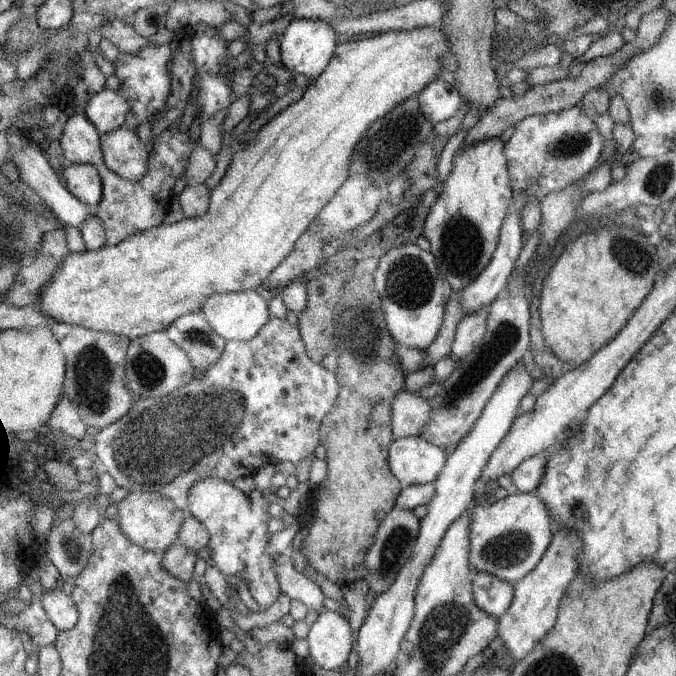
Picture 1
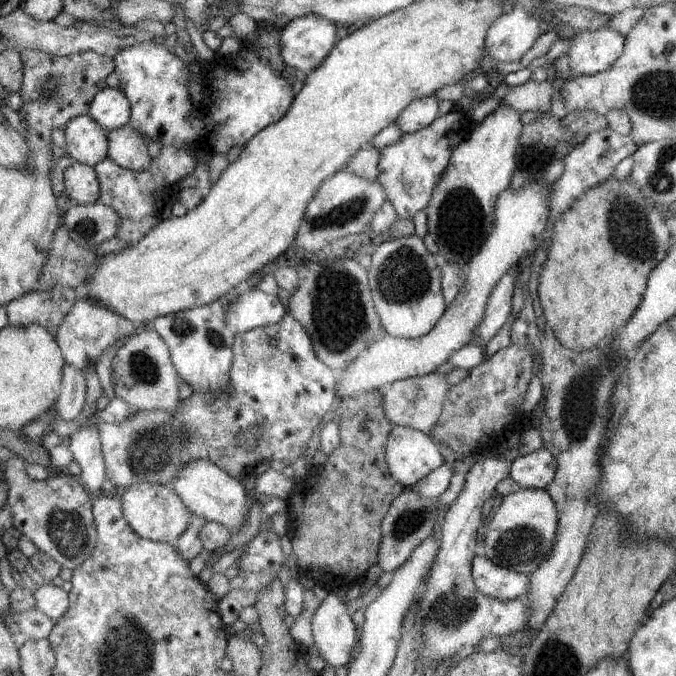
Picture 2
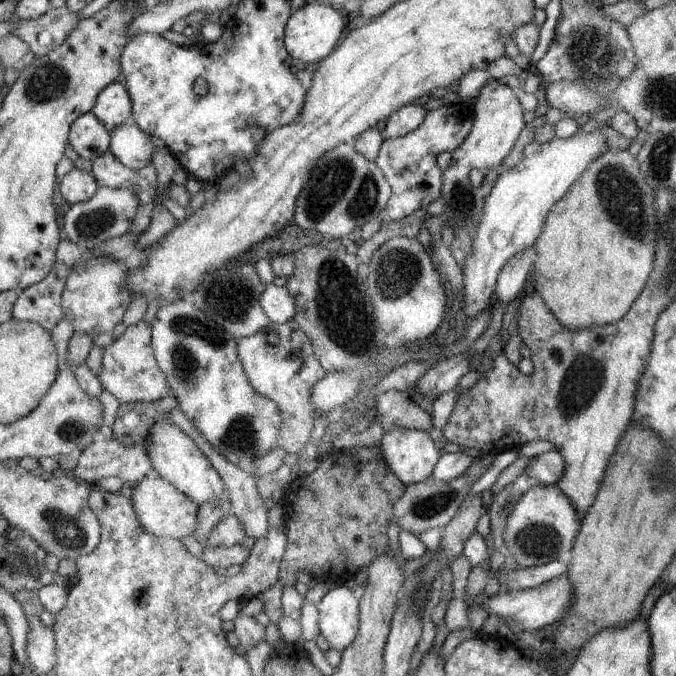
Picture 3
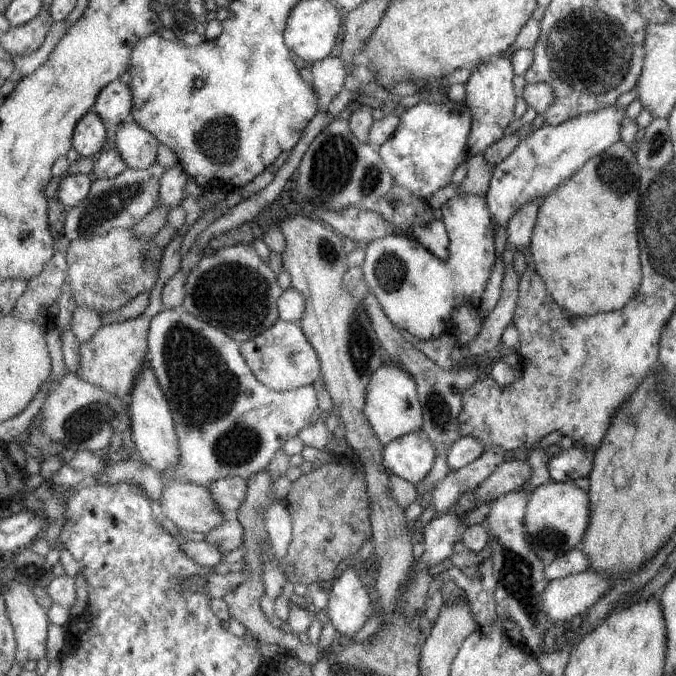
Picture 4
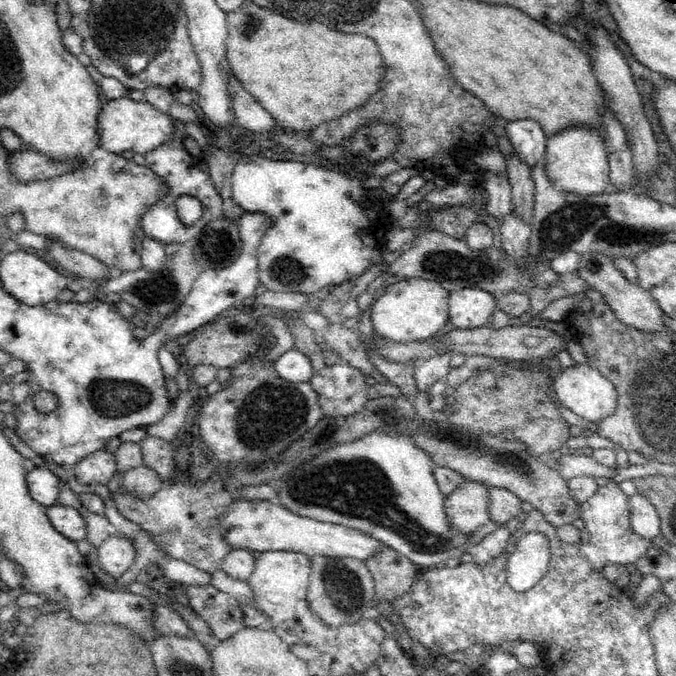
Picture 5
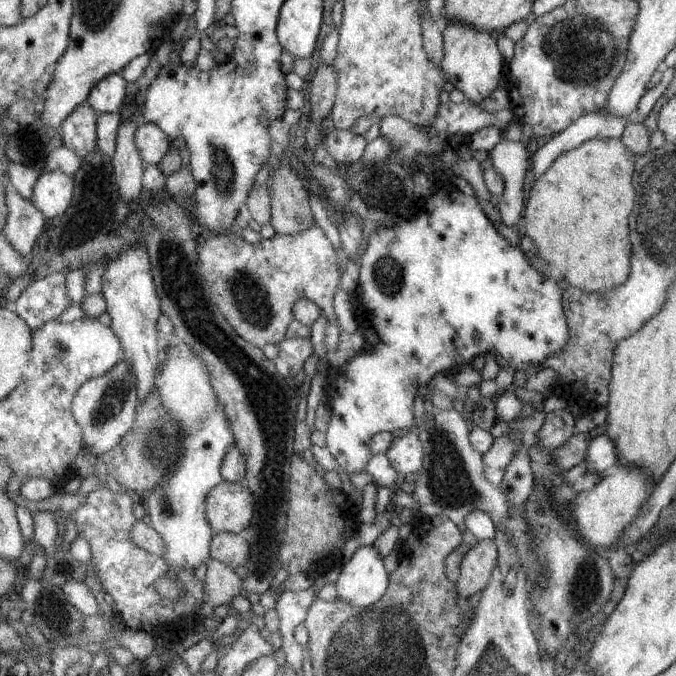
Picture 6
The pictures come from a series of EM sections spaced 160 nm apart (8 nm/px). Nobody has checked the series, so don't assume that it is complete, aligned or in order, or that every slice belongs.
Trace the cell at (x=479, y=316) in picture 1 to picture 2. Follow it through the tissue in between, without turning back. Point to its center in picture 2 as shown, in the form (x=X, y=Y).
(x=501, y=303)

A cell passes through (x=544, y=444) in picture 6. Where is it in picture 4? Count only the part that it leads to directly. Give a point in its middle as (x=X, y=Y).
(x=446, y=493)

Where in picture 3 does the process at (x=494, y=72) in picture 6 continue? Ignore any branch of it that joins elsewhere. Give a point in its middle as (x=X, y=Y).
(x=498, y=117)

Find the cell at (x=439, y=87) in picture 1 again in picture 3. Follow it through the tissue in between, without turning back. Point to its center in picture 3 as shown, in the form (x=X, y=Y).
(x=409, y=118)

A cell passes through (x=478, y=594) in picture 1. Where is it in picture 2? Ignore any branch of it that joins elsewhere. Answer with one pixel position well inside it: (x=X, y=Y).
(x=498, y=582)

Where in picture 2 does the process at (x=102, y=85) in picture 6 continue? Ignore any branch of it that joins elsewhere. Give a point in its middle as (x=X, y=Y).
(x=112, y=110)

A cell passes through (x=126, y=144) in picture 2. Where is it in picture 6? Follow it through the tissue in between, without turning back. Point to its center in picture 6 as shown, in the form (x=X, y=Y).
(x=154, y=144)

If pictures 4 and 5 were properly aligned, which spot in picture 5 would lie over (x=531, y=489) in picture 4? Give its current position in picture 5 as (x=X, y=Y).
(x=538, y=197)

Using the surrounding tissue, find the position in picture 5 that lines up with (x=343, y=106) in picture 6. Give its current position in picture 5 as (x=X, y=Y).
(x=117, y=266)

